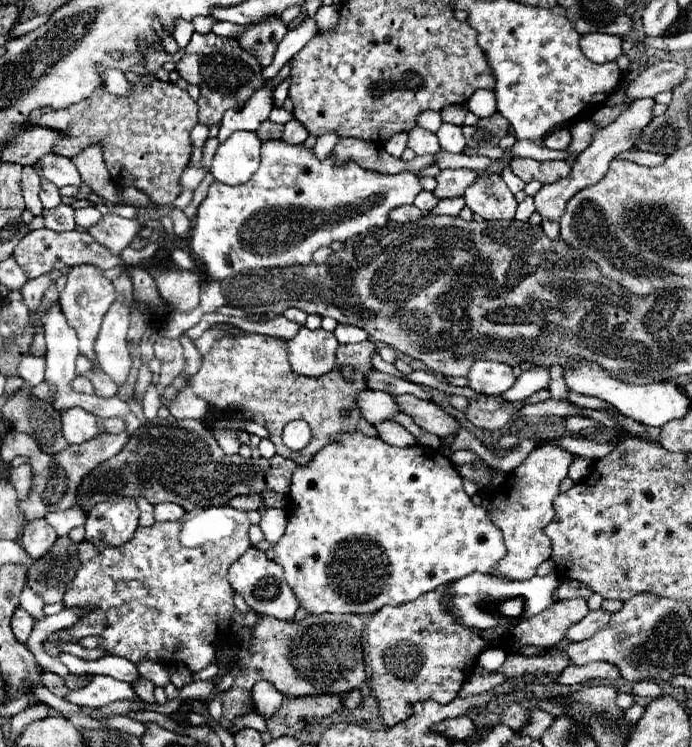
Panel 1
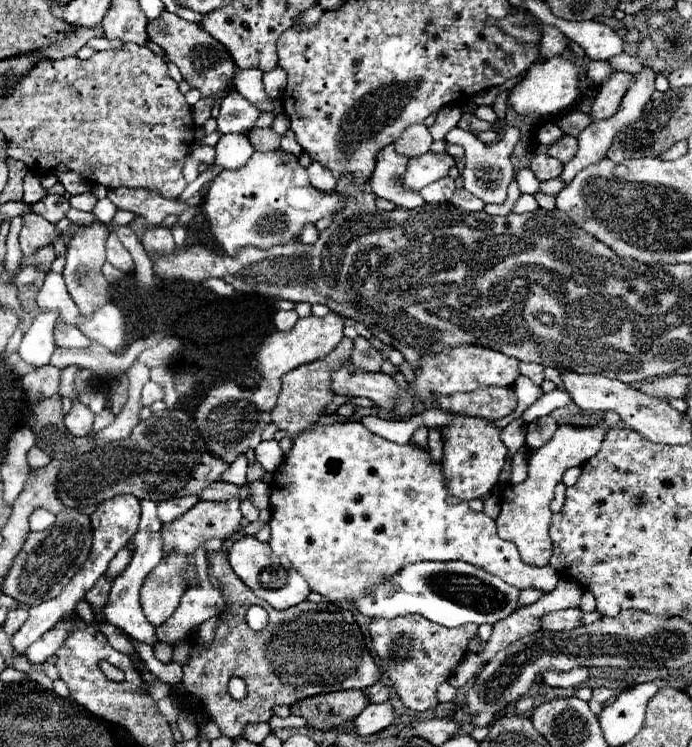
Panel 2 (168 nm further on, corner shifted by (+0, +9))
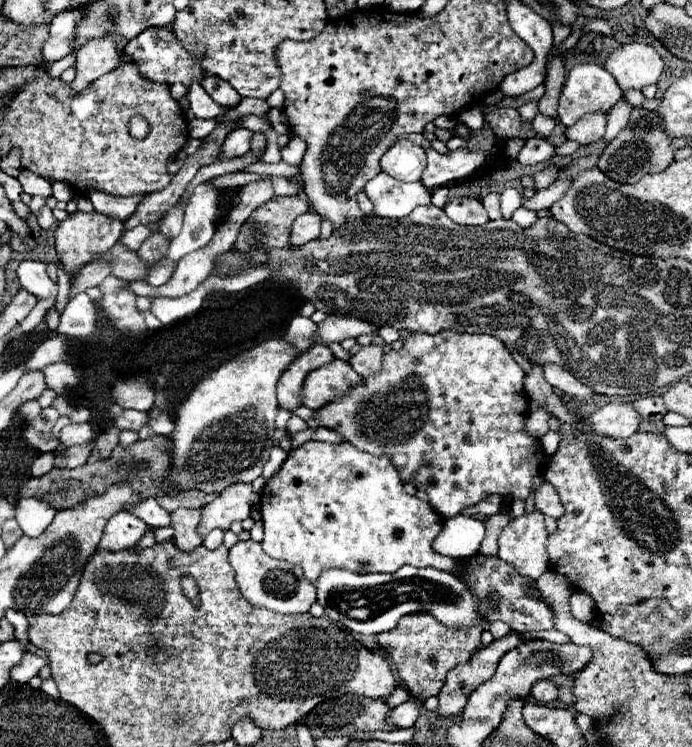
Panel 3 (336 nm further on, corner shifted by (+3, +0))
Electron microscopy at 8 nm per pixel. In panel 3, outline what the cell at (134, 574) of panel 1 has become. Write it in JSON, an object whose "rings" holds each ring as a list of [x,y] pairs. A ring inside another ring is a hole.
{"rings":[[[238,483],[226,487],[212,503],[202,509],[202,535],[208,535],[212,529],[230,529],[232,521],[244,521],[252,507],[260,501],[260,493],[252,489],[250,483]]]}

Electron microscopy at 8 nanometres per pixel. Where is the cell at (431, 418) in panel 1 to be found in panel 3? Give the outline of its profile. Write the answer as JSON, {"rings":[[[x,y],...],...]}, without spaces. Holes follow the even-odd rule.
{"rings":[[[334,359],[326,367],[318,367],[312,371],[302,385],[302,405],[310,409],[324,407],[326,401],[344,395],[354,385],[358,385],[362,377],[342,359]]]}

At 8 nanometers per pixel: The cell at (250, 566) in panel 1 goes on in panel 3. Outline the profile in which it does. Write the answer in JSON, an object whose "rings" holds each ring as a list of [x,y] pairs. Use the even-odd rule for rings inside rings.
{"rings":[[[252,539],[238,541],[230,547],[230,565],[236,571],[242,595],[258,607],[266,607],[276,613],[306,613],[316,601],[316,587],[302,575],[300,567],[288,561],[272,559],[266,551],[262,551],[262,545]]]}

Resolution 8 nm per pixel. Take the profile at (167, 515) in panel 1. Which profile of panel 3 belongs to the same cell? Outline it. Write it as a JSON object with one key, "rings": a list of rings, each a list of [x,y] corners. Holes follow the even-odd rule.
{"rings":[[[178,509],[172,513],[172,527],[174,527],[174,541],[178,549],[192,551],[194,547],[202,545],[202,535],[198,533],[200,525],[200,511],[198,509]]]}

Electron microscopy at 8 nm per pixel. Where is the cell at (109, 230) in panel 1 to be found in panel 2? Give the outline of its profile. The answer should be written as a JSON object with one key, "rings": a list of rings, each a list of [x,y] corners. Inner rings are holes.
{"rings":[[[73,208],[67,212],[67,218],[77,226],[89,226],[89,224],[97,222],[93,212],[79,212],[79,210],[73,210]]]}

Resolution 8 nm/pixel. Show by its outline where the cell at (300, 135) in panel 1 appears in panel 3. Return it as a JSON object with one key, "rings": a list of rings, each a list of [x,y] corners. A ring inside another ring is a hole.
{"rings":[[[290,137],[290,143],[282,149],[282,161],[290,165],[298,165],[306,153],[306,141],[300,137]]]}

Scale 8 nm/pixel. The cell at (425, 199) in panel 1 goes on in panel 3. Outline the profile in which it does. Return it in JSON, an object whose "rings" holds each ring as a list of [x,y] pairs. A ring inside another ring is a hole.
{"rings":[[[442,186],[432,191],[431,203],[439,208],[444,208],[449,202],[449,187]]]}

